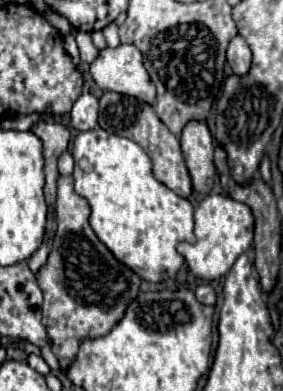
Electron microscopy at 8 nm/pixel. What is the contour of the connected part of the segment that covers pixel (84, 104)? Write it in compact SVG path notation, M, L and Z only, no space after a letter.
M83 91L71 109L71 125L77 131L87 131L97 125L97 97Z

